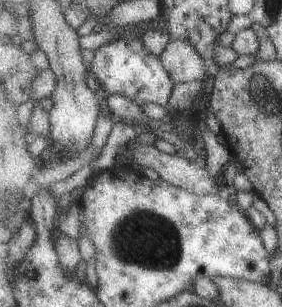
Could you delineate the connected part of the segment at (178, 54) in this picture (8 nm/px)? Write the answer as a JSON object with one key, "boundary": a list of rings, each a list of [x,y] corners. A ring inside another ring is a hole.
{"boundary":[[[171,40],[161,58],[176,83],[194,83],[207,77],[209,63],[190,41]]]}

